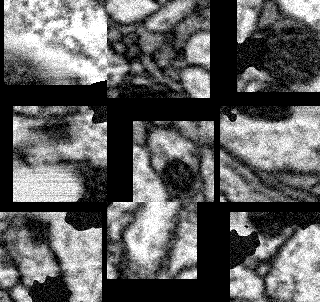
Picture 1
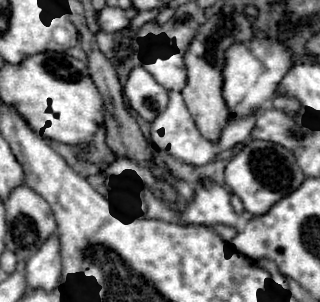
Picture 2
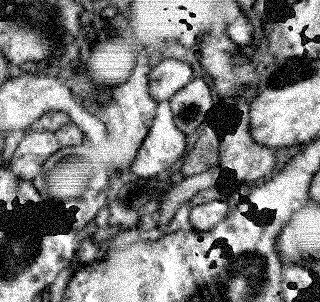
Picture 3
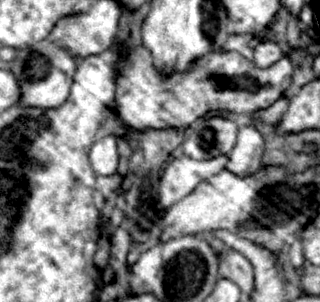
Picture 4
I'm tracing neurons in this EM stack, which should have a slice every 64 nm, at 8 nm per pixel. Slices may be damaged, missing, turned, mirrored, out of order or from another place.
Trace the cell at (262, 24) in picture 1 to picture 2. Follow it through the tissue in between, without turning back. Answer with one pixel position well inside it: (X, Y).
(287, 105)

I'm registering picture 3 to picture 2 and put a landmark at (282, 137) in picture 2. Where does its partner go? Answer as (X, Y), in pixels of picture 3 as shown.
(59, 145)

